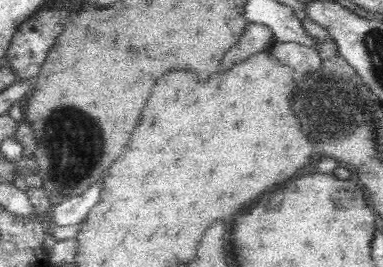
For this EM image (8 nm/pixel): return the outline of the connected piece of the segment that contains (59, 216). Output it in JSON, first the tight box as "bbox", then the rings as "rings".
{"bbox":[52,180,104,226],"rings":[[[104,180],[91,182],[87,190],[75,196],[63,199],[52,210],[52,221],[56,226],[71,226],[81,224],[87,218],[90,210],[99,202],[100,192],[103,190]]]}

